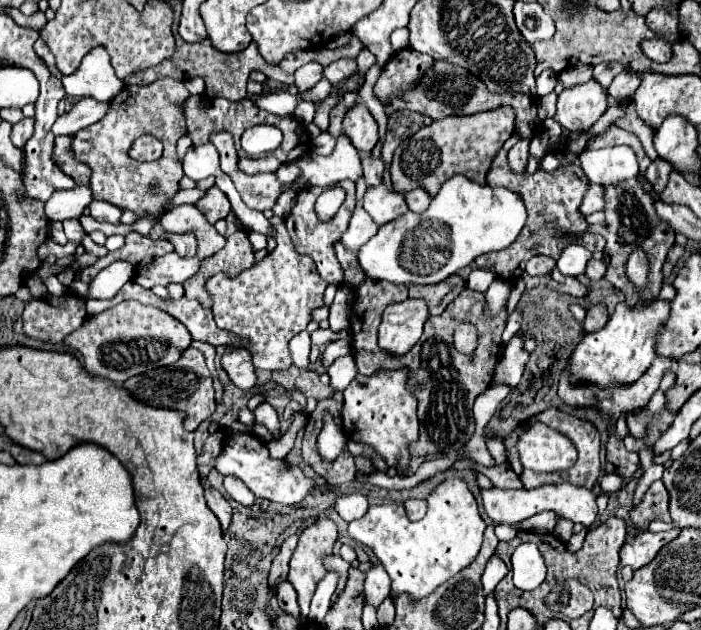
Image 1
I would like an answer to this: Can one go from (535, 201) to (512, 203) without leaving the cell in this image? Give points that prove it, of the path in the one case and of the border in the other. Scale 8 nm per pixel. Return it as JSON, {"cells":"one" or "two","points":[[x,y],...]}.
{"cells":"two","points":[[489,253],[504,250],[504,248],[511,246],[512,242],[516,241],[526,223],[527,210],[519,193],[503,186],[491,187],[487,183]]}

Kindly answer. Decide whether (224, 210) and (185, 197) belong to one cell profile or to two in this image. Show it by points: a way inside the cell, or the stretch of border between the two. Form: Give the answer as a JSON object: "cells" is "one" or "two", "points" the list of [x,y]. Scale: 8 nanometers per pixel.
{"cells":"two","points":[[196,205],[202,198],[204,198],[207,191]]}

